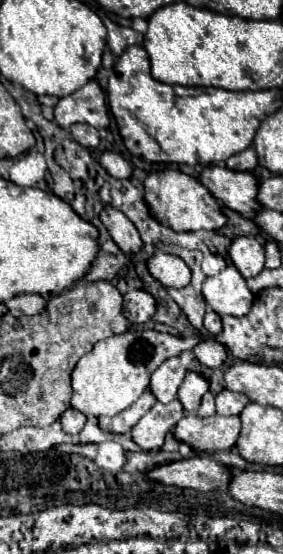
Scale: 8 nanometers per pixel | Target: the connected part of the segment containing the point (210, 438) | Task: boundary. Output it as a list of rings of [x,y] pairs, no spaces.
[[[184,415],[180,423],[174,427],[174,437],[188,447],[212,453],[212,451],[226,451],[236,445],[240,433],[240,421],[238,417],[196,417],[196,415]]]

